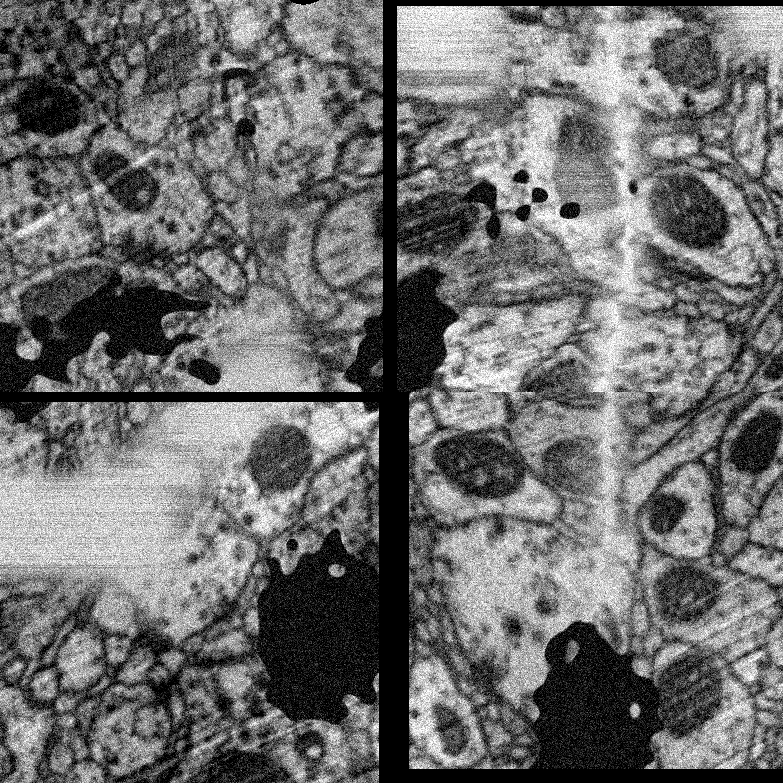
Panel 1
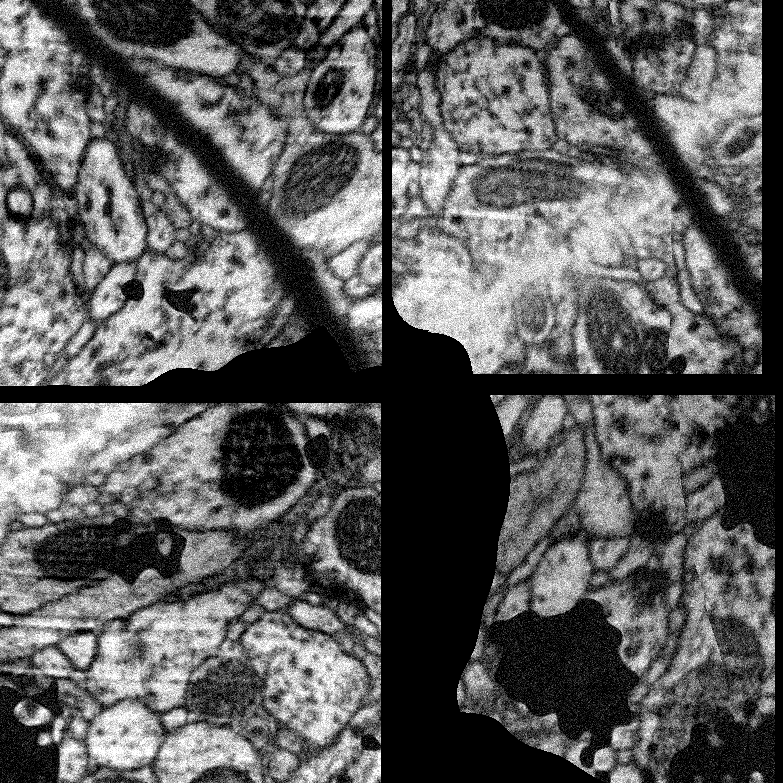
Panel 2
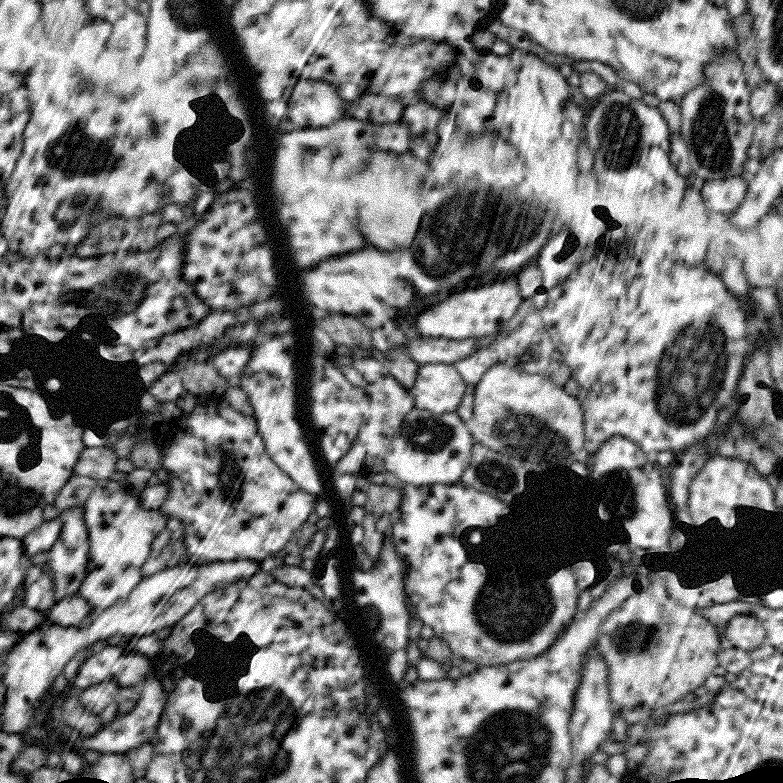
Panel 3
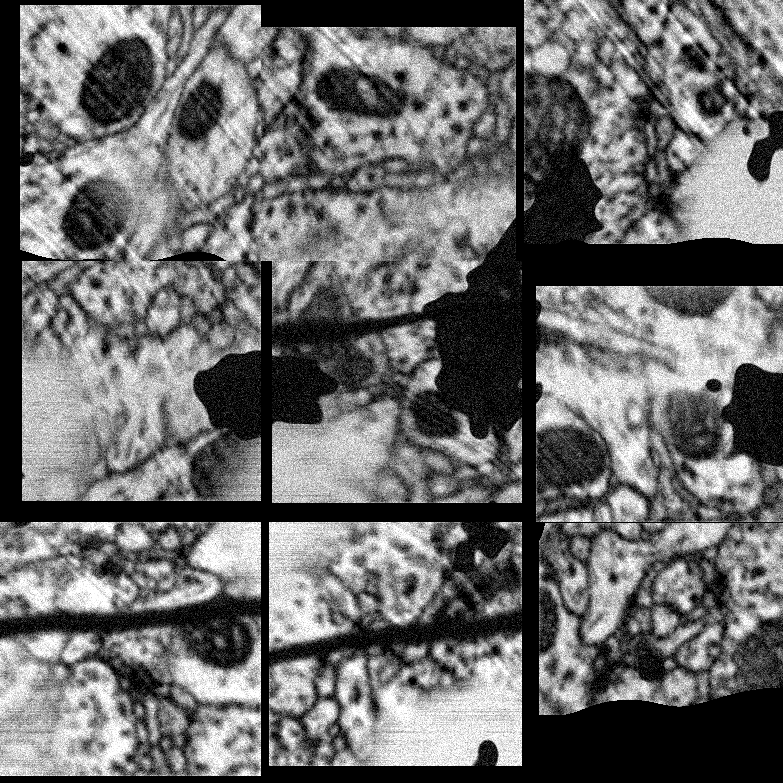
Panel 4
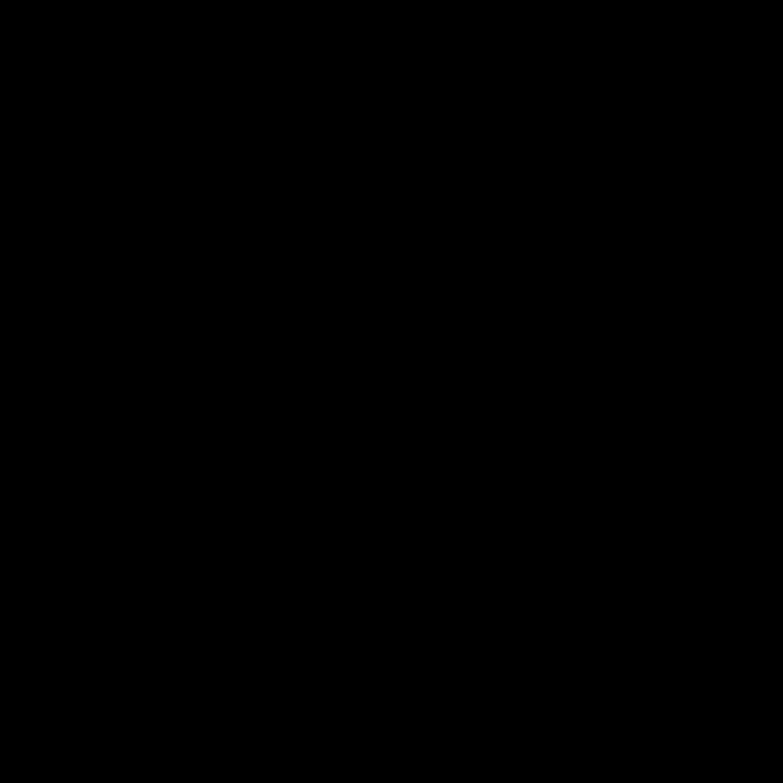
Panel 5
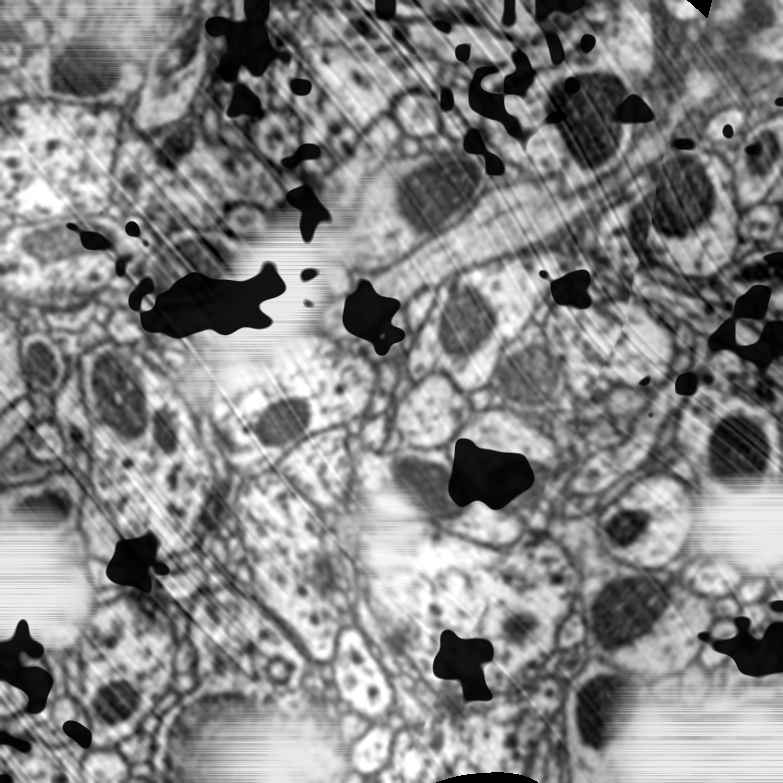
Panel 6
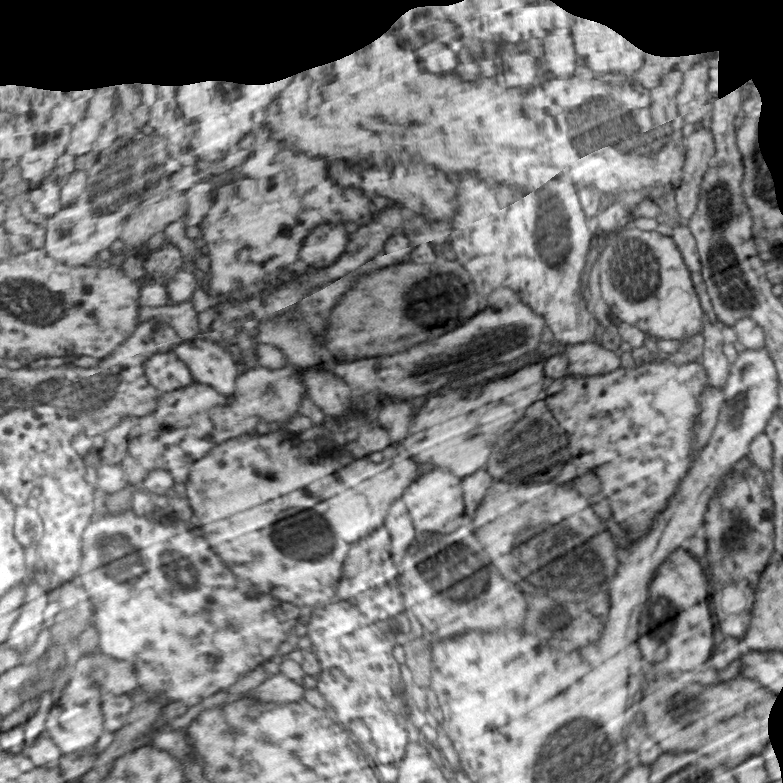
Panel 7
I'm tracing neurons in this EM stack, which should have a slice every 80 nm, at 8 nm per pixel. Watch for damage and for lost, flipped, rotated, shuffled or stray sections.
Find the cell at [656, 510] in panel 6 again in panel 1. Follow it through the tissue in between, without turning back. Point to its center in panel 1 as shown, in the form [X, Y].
[680, 520]

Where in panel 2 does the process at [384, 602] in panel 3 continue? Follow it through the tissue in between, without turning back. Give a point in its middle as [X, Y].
[111, 211]

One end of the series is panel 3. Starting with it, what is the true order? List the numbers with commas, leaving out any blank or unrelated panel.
3, 4, 7, 1, 2, 6

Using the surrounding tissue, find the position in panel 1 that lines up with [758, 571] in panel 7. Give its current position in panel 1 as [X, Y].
[769, 480]

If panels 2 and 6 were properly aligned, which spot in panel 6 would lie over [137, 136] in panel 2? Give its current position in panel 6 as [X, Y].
[383, 625]

